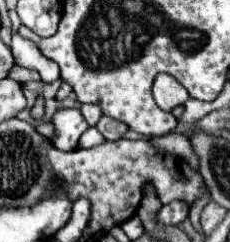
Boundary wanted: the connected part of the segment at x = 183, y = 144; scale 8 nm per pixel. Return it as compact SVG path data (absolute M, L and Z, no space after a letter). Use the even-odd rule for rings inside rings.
M171 133L151 139L152 145L161 152L169 152L183 157L190 167L199 173L199 160L192 150L189 139L182 134Z

